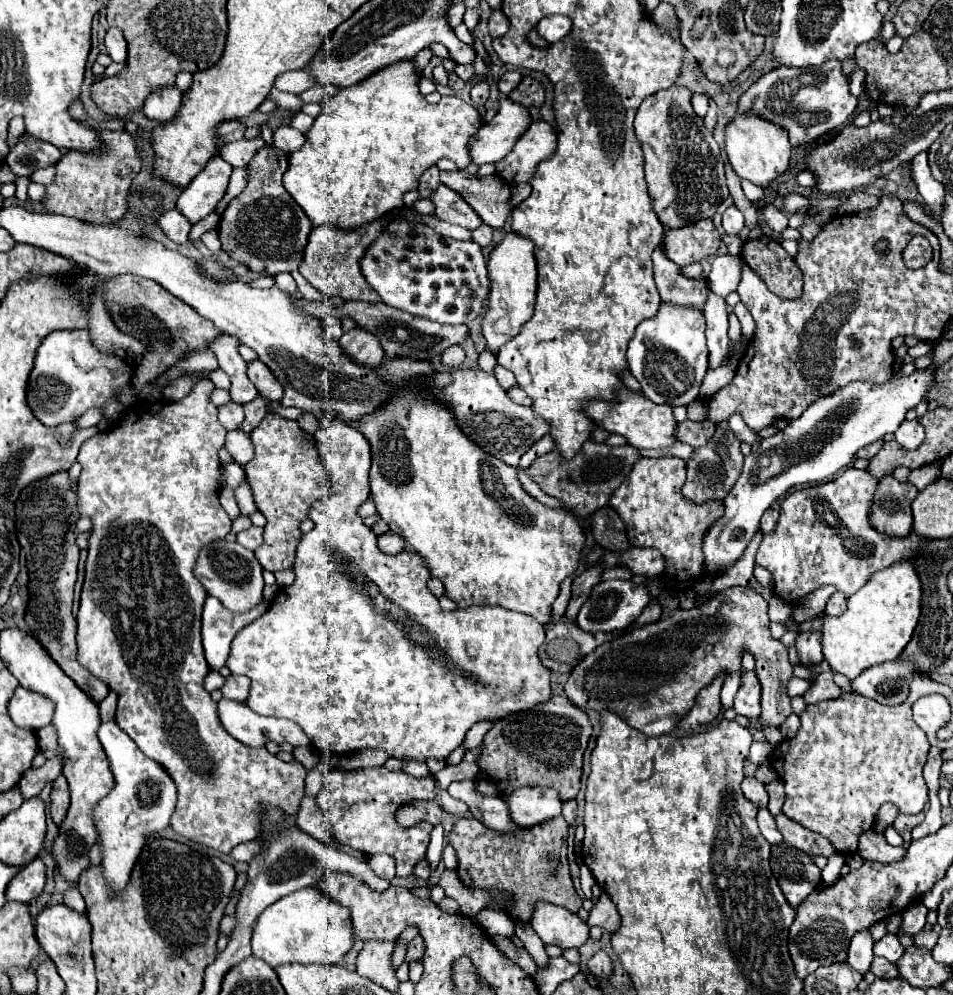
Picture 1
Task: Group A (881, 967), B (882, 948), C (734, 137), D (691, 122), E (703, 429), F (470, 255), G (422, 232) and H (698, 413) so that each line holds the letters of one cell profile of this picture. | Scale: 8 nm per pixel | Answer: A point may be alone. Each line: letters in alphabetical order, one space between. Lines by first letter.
A
B
C
D
E
F G
H

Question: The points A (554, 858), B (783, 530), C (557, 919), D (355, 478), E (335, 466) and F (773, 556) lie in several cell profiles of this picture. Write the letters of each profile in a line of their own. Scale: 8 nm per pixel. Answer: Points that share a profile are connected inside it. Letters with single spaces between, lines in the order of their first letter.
A
B F
C
D E

